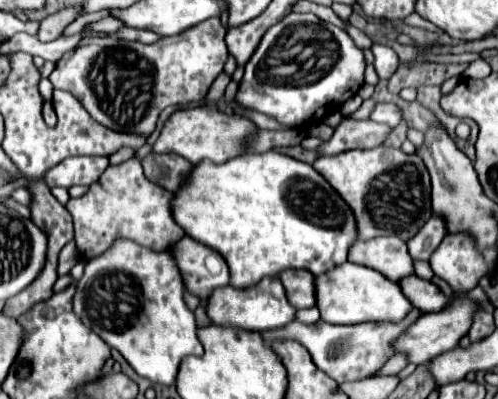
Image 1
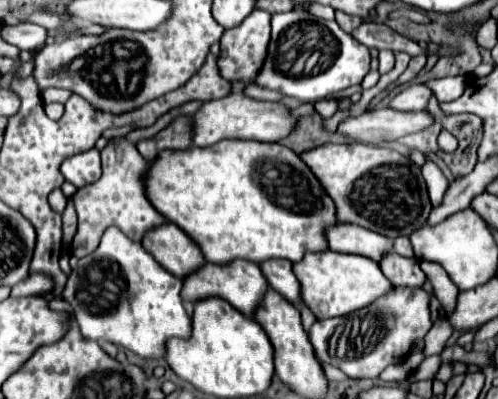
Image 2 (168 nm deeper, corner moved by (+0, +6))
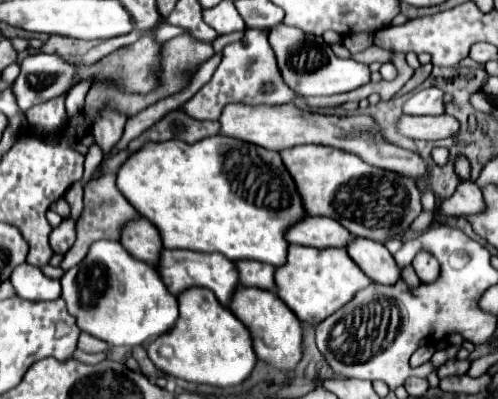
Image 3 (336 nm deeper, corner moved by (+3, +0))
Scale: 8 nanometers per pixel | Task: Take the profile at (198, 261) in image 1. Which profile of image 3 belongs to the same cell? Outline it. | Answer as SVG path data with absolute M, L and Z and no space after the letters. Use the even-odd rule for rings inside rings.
M144 217L130 219L130 223L126 223L122 227L120 243L122 243L122 247L126 247L126 251L132 257L136 257L140 261L156 265L160 259L162 241L160 241L158 229Z

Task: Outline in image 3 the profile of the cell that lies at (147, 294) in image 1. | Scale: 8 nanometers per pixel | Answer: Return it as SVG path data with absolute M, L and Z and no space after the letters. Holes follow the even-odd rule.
M108 239L96 241L90 247L84 263L66 271L60 283L62 283L62 297L68 305L68 313L76 317L76 325L80 327L80 331L90 333L106 341L108 345L128 345L128 347L144 345L166 333L178 319L178 301L174 295L170 295L158 271L152 265L134 259L118 241Z

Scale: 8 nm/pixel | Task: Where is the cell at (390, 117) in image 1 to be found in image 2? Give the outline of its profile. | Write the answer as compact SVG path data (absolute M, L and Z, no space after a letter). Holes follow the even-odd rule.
M413 83L403 87L391 101L389 107L397 109L397 111L423 111L427 101L431 97L431 91L425 85Z

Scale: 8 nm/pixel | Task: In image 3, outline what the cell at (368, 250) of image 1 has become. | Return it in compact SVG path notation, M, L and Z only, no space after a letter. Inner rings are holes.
M306 215L304 223L296 223L294 227L290 227L290 231L286 231L288 243L308 245L308 247L316 247L316 249L346 247L346 243L350 239L352 239L352 235L344 227L340 227L338 221L310 217L310 215Z

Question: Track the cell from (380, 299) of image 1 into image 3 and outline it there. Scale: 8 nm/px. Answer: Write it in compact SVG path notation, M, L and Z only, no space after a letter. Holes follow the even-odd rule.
M290 245L288 251L288 259L286 263L276 269L276 295L294 311L294 315L310 325L318 325L320 321L324 321L328 315L332 315L334 311L338 311L340 307L344 307L354 295L356 291L360 291L362 287L370 285L370 279L362 273L362 269L348 257L346 251L338 251L336 247L328 247L328 249L314 249L314 247L302 247L302 245Z

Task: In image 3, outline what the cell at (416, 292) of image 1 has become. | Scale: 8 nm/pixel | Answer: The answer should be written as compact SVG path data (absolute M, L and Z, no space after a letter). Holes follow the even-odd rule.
M354 239L354 243L346 247L346 253L376 283L390 285L400 279L400 267L382 243L374 243L370 239Z

